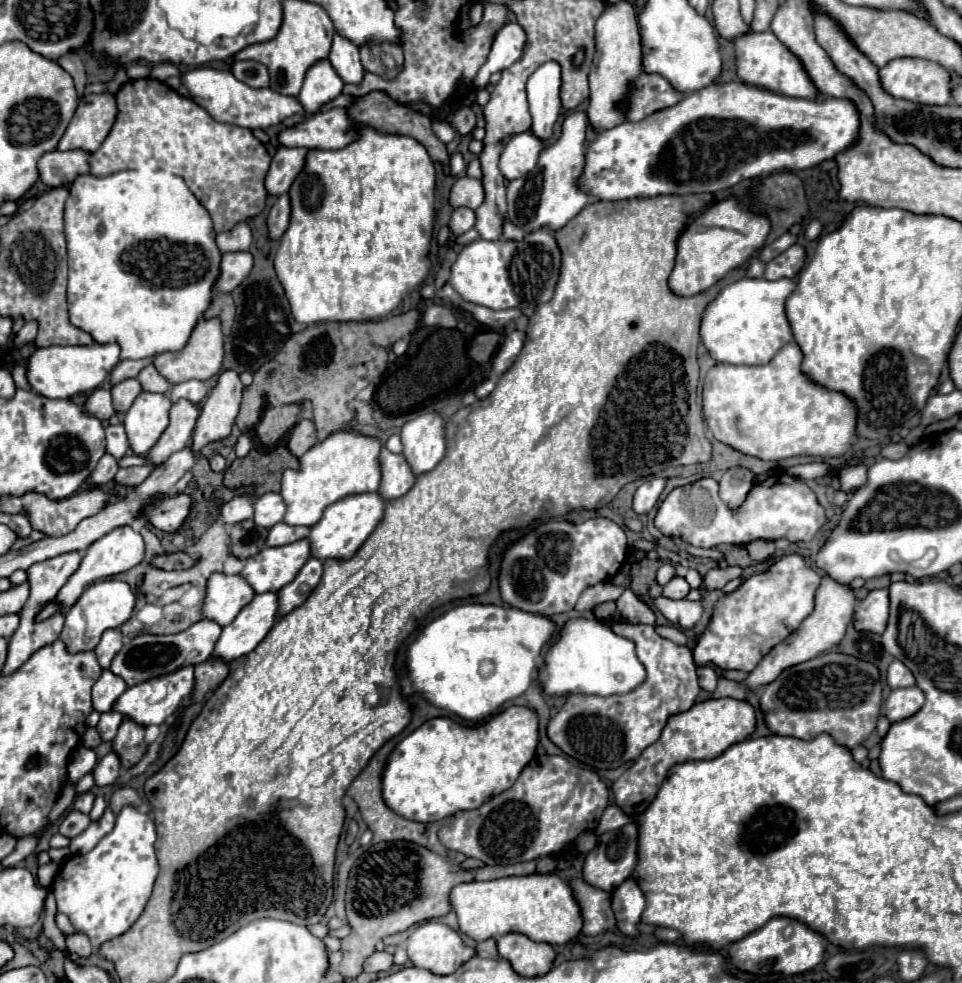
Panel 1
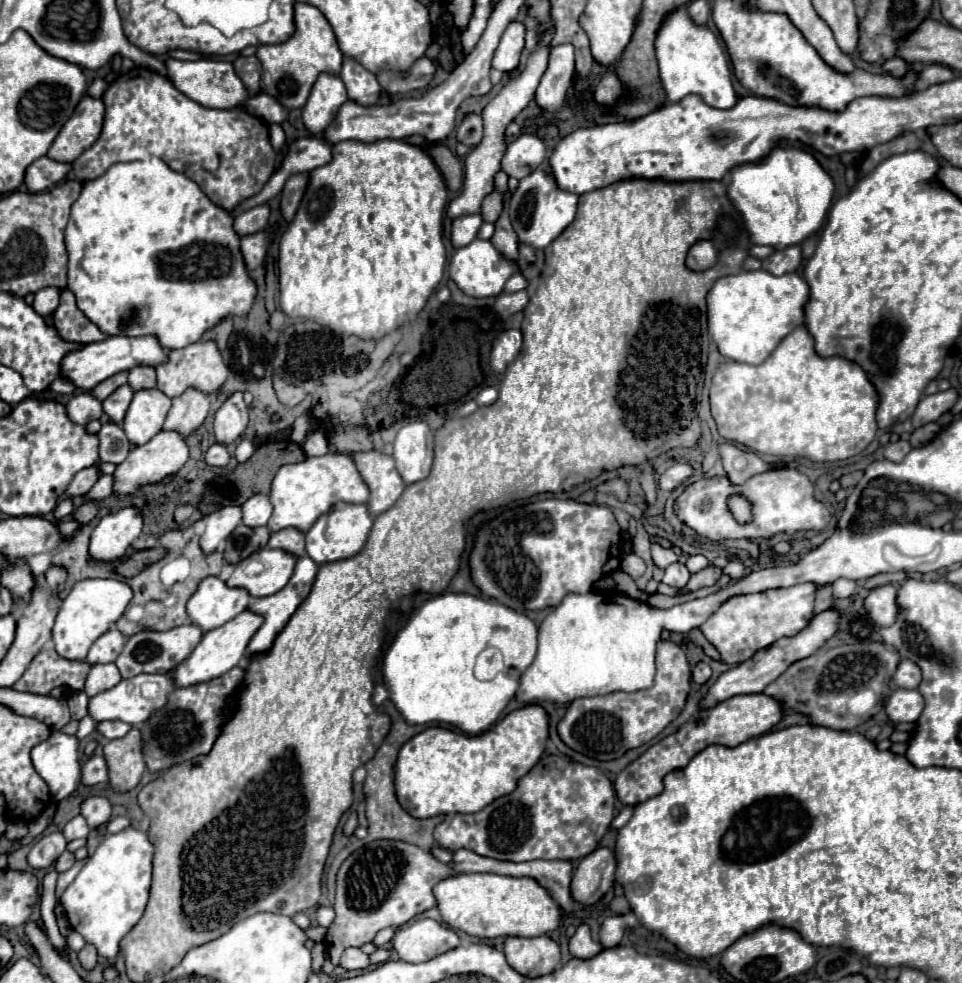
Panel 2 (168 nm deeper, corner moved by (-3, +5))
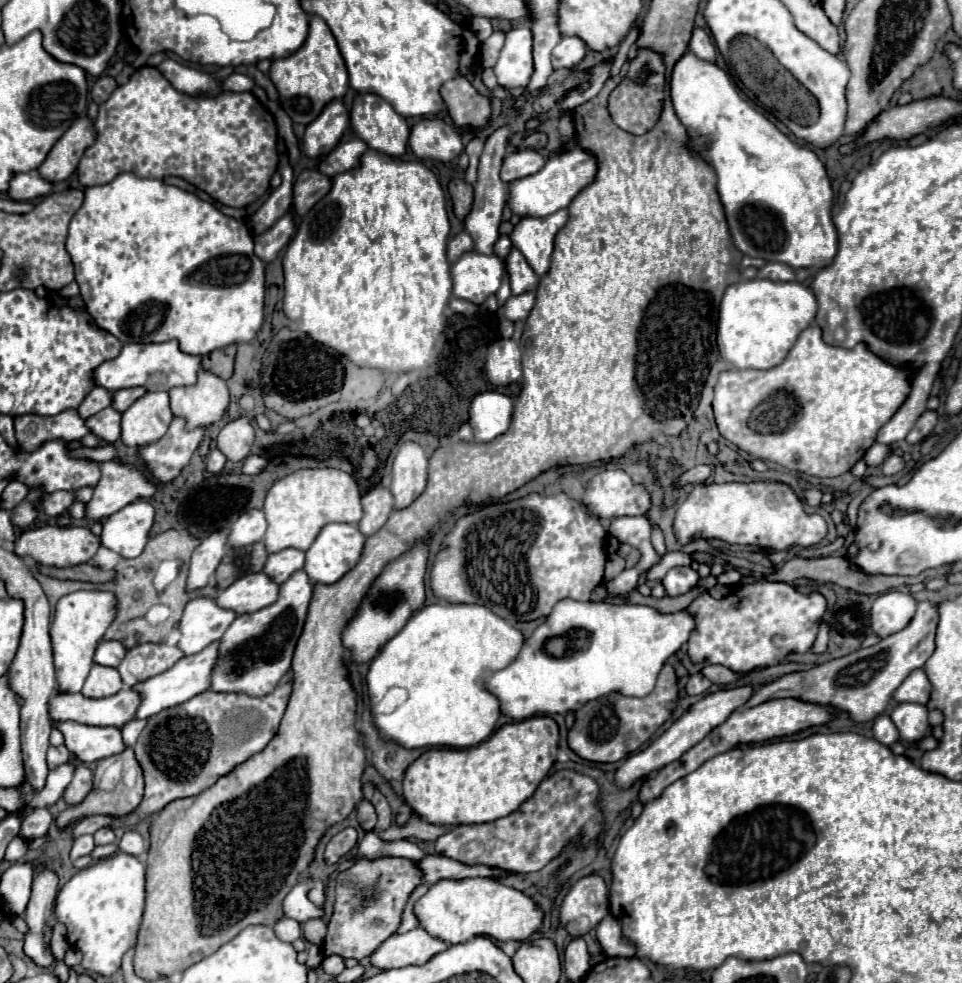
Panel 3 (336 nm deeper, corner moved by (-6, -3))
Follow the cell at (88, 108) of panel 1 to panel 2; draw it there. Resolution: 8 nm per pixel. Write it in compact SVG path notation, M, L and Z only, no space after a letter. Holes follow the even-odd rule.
M85 96L73 116L63 124L59 136L53 140L47 156L57 162L71 164L83 150L87 150L101 134L105 106L101 100Z

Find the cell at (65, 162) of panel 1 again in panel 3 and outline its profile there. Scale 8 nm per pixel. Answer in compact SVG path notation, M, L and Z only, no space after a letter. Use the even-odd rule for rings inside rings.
M30 170L24 174L18 174L10 180L10 198L18 200L18 202L30 202L30 200L38 200L46 194L50 194L54 188L52 182L48 182L46 178L40 176L38 170Z

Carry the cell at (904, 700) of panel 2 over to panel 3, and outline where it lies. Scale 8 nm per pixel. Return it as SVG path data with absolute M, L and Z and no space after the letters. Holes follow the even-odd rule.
M898 704L890 712L890 718L900 732L900 738L906 742L920 740L928 730L928 710L922 704Z

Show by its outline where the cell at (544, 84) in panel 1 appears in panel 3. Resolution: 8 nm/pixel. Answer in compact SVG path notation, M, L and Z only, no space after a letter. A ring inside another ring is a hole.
M568 36L562 38L562 42L554 48L552 52L552 66L558 68L576 68L580 64L580 60L586 54L586 44L576 38L576 36Z

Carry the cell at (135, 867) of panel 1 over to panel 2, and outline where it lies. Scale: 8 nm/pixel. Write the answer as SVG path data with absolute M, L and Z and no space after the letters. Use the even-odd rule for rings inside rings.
M131 826L125 828L123 832L107 834L103 842L97 846L97 850L83 864L77 878L67 886L67 890L61 896L61 904L69 918L71 928L79 932L87 944L93 944L99 956L105 960L113 960L119 954L119 942L139 922L139 918L145 912L151 886L151 860L153 860L153 844L149 842L145 832Z

